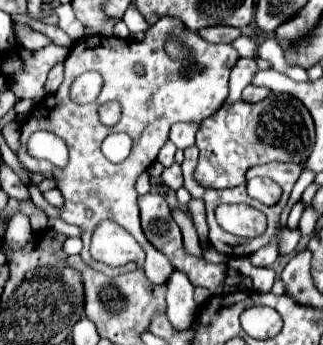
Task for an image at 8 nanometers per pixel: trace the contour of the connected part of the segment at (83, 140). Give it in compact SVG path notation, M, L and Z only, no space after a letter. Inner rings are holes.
M163 17L159 19L145 35L143 41L127 41L119 37L87 37L81 39L79 45L75 43L71 47L71 53L65 61L65 81L57 89L57 93L45 97L39 105L35 105L33 115L21 125L21 149L19 159L25 165L27 171L43 173L45 177L53 177L59 181L59 191L65 197L65 207L61 209L61 219L67 223L73 223L83 229L83 261L105 273L105 275L121 275L127 271L135 271L137 263L127 263L123 267L107 267L103 263L97 263L89 255L91 235L95 227L111 219L117 225L121 225L125 231L129 231L135 241L145 251L145 275L153 283L167 283L169 275L173 273L173 265L165 255L161 255L143 235L141 221L139 221L139 205L137 205L137 191L135 191L135 179L139 173L147 171L147 167L155 161L159 149L165 145L169 137L169 129L173 123L179 121L203 121L211 113L217 111L219 103L227 97L227 85L229 85L229 73L233 65L237 63L239 53L229 43L209 43L205 41L197 31L191 31L183 25L183 21L175 17ZM173 33L181 37L189 49L191 57L187 61L167 61L167 53L163 49L165 37ZM135 65L145 67L145 75L139 75L135 71ZM85 71L99 71L103 77L103 89L95 103L79 105L69 97L71 83ZM107 101L117 101L121 105L121 119L117 125L107 127L99 121L99 105ZM35 131L51 131L57 137L61 137L69 149L69 163L65 169L55 169L45 159L35 159L27 153L27 141ZM115 131L127 131L133 138L131 153L123 163L109 163L105 155L101 153L101 141ZM91 209L93 217L89 219L85 211Z

